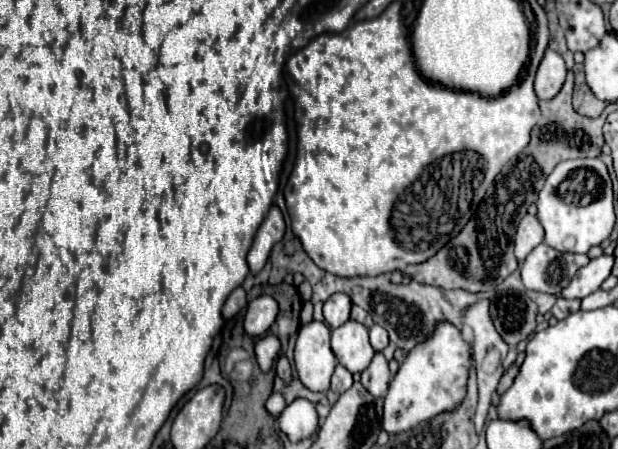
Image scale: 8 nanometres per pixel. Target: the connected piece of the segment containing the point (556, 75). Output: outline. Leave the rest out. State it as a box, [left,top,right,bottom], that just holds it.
[535,48,567,100]

